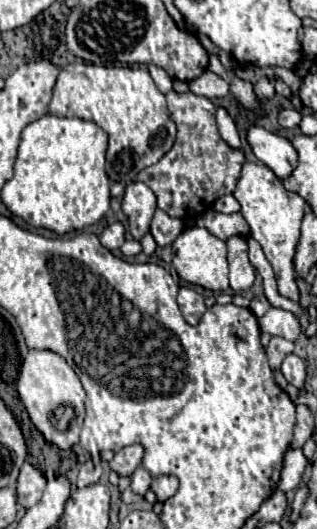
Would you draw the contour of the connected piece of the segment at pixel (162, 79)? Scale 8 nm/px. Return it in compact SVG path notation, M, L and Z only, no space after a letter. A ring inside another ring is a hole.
M153 63L147 65L147 69L149 69L149 73L151 73L151 77L153 77L153 81L155 81L155 85L159 87L161 93L171 91L171 87L173 87L173 79L165 73L165 69L161 69L161 67L153 65Z

